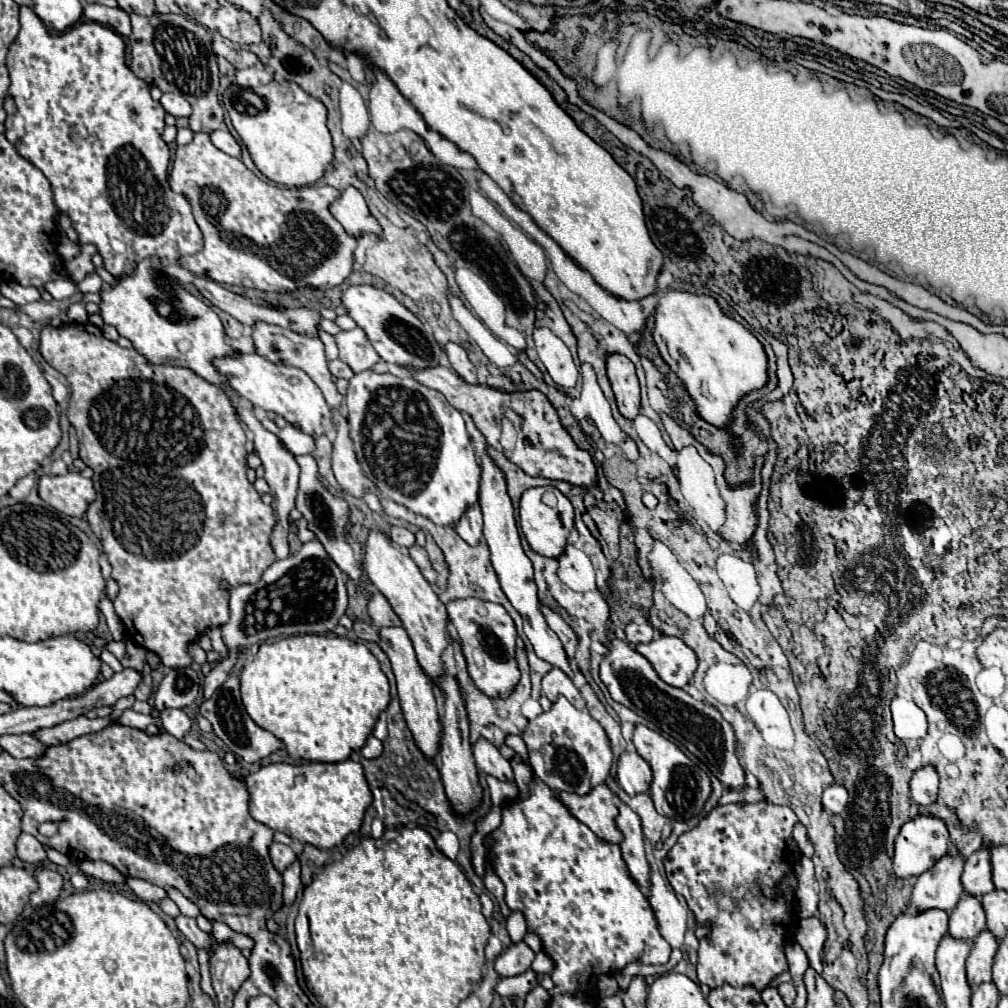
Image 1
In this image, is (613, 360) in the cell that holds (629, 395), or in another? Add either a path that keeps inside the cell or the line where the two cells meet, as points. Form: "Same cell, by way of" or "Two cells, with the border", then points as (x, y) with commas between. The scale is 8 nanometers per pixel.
Same cell, by way of (619, 379)

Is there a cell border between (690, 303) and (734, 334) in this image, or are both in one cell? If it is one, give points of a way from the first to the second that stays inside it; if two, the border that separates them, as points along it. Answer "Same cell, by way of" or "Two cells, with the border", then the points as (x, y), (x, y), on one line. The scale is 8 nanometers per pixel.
Same cell, by way of (719, 322)

